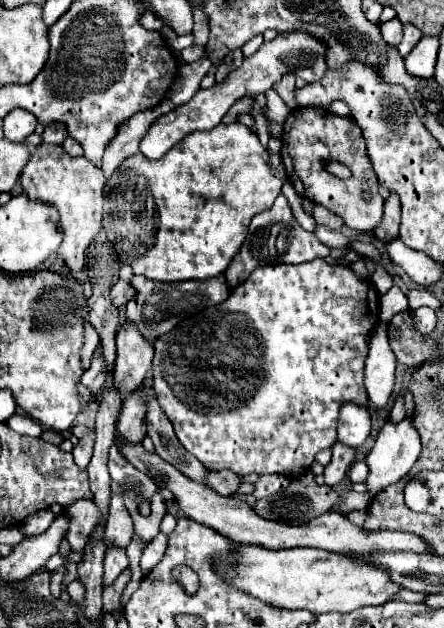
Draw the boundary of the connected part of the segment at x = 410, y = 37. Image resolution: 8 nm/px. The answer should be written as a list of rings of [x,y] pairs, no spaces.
[[[404,24],[404,38],[402,38],[400,46],[398,46],[400,56],[402,56],[402,58],[408,56],[410,50],[416,46],[416,42],[418,42],[420,38],[422,38],[422,32],[420,32],[414,24]]]

